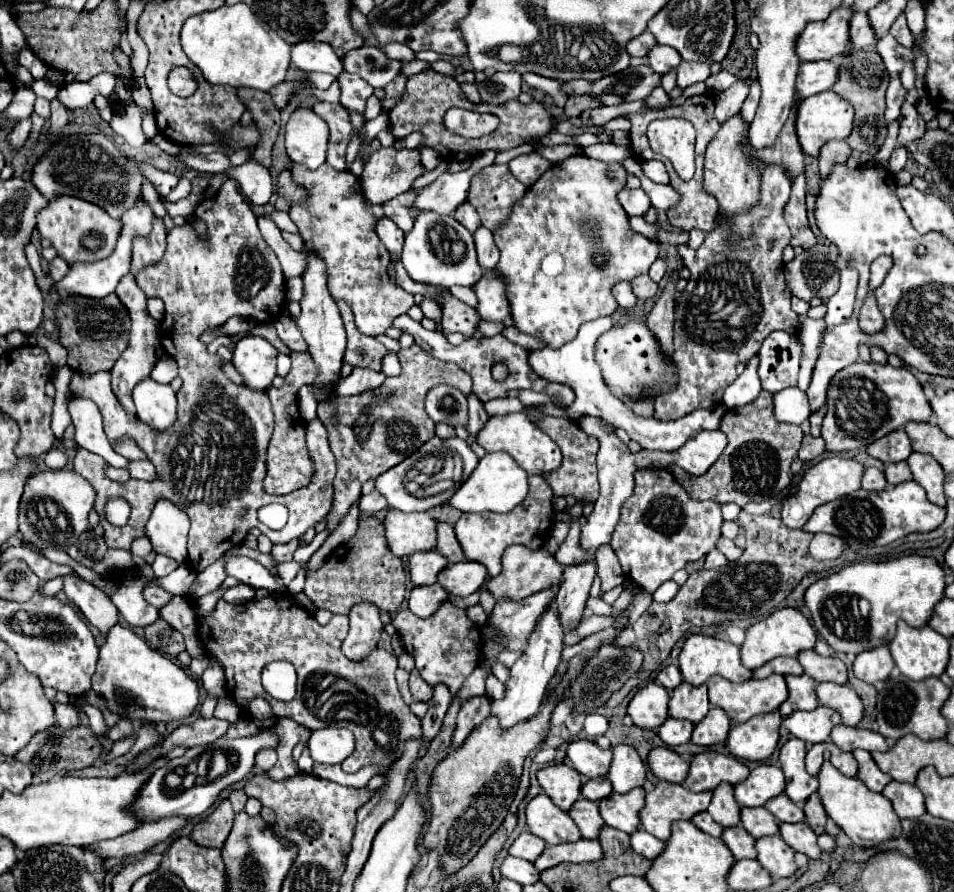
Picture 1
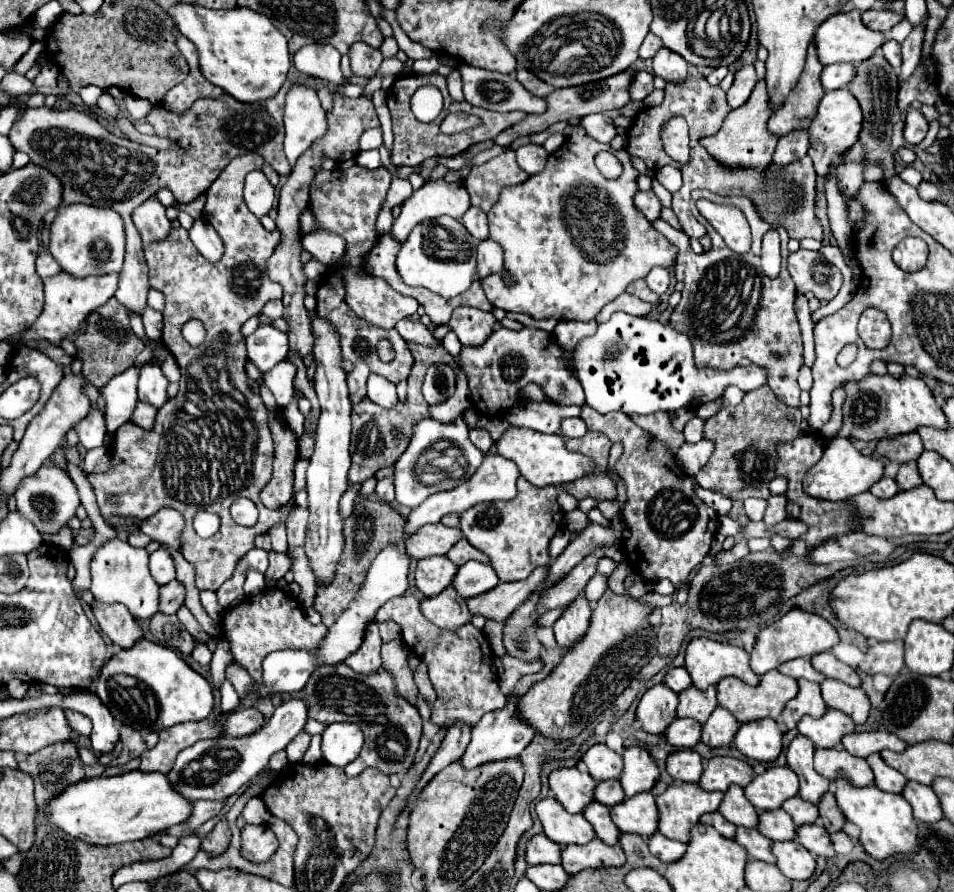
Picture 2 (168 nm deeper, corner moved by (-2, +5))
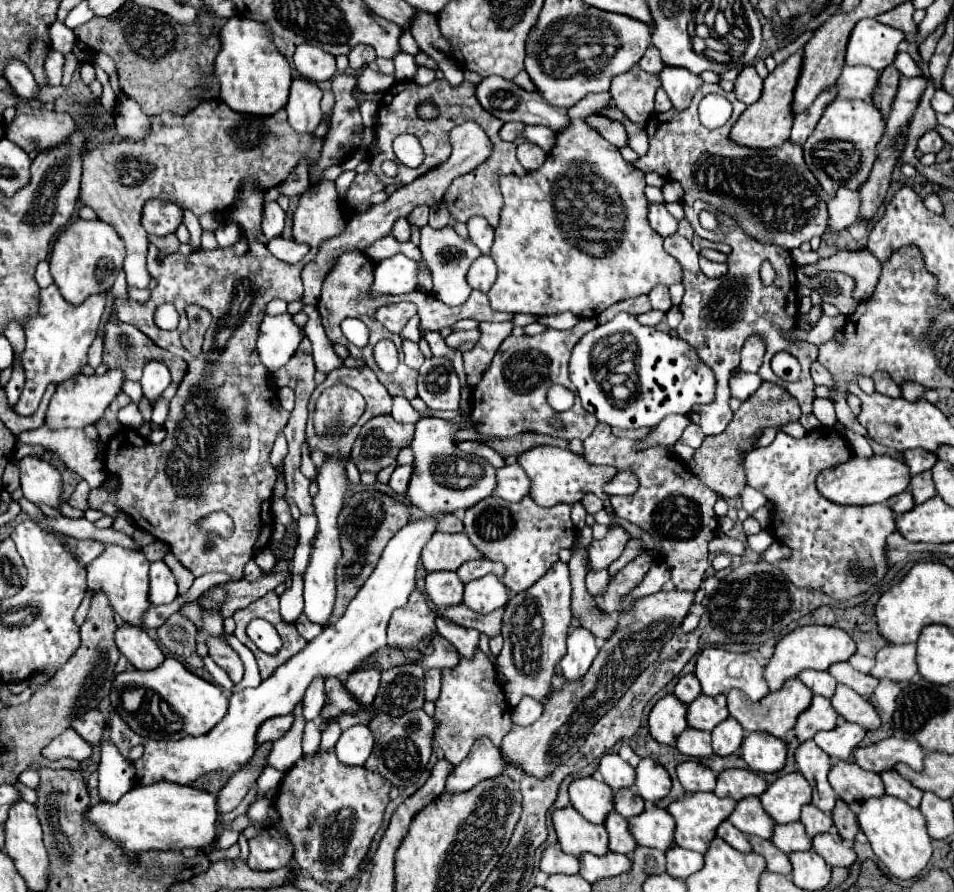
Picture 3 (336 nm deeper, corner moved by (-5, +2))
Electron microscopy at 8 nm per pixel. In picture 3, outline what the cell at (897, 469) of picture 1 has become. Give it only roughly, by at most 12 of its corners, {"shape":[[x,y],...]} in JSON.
{"shape":[[932,474],[912,476],[910,494],[916,504],[936,494]]}

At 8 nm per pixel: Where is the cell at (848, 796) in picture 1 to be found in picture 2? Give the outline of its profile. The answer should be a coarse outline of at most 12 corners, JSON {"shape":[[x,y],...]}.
{"shape":[[833,781],[839,809],[871,857],[917,851],[901,795]]}

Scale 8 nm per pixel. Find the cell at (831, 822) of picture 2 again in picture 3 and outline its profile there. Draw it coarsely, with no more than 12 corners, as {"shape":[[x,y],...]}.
{"shape":[[836,800],[834,826],[844,840],[860,832],[856,814],[844,800]]}

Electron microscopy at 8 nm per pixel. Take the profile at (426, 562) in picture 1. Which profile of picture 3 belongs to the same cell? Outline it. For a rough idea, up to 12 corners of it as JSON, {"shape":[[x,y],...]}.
{"shape":[[430,572],[426,592],[438,608],[462,602],[456,572]]}

